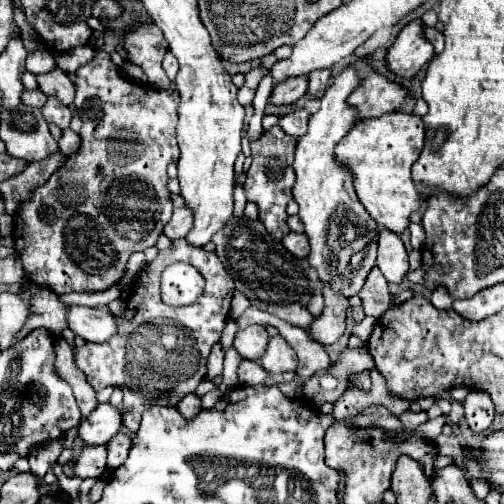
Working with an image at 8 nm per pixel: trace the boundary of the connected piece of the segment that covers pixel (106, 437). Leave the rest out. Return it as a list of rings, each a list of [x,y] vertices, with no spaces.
[[[110,403],[98,405],[78,425],[78,437],[84,445],[106,445],[122,429],[122,413]]]

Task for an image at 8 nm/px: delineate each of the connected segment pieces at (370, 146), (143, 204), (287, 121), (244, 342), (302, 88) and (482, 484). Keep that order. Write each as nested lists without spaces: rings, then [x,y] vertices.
[[[386,113],[378,119],[358,121],[334,149],[334,159],[352,173],[354,189],[364,209],[380,227],[392,233],[402,233],[410,223],[410,213],[418,211],[422,205],[410,177],[412,165],[424,147],[422,127],[416,115]]]
[[[98,51],[86,67],[76,71],[74,89],[74,107],[82,119],[80,149],[68,155],[64,165],[44,185],[32,191],[14,215],[14,243],[24,263],[26,277],[58,295],[72,291],[104,291],[116,285],[124,275],[128,257],[156,245],[164,225],[172,217],[166,167],[180,157],[176,143],[176,89],[156,89],[126,79],[106,51]]]
[[[294,109],[292,113],[286,113],[280,117],[280,127],[284,133],[292,135],[292,137],[302,137],[306,133],[306,125],[308,125],[308,111],[306,109]]]
[[[252,325],[246,329],[238,329],[232,347],[244,357],[244,359],[252,359],[258,361],[262,357],[262,351],[266,349],[268,343],[268,333],[264,327],[260,325]]]
[[[304,75],[290,77],[290,79],[274,85],[270,103],[272,105],[292,105],[306,93],[306,89],[308,89],[308,79]]]
[[[466,477],[468,483],[470,483],[470,487],[472,487],[472,491],[474,491],[474,495],[478,497],[478,499],[484,499],[486,495],[488,495],[488,483],[483,479],[472,479]]]

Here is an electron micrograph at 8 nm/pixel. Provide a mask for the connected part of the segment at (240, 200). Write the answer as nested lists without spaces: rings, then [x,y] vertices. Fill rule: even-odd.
[[[237,184],[234,189],[234,213],[235,217],[244,217],[244,208],[247,198],[244,193],[244,184]]]

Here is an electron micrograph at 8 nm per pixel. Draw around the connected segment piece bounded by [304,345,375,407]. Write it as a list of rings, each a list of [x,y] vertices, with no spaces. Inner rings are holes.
[[[366,345],[362,349],[344,349],[336,363],[332,363],[328,369],[314,373],[306,381],[304,397],[314,407],[320,407],[322,403],[336,403],[346,391],[348,379],[352,375],[374,368],[374,360]]]

